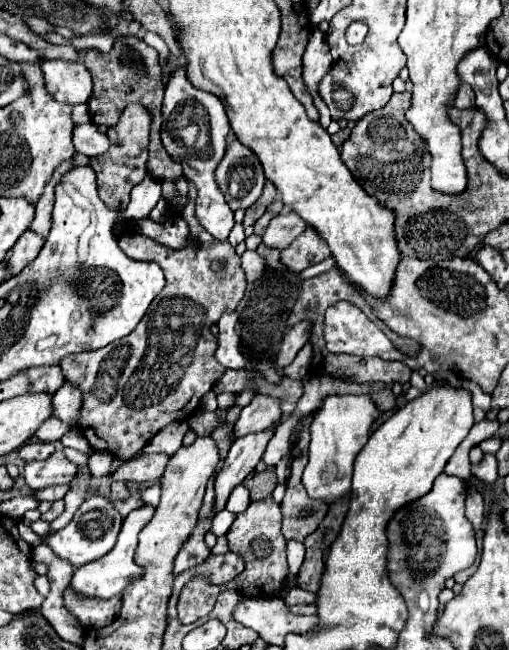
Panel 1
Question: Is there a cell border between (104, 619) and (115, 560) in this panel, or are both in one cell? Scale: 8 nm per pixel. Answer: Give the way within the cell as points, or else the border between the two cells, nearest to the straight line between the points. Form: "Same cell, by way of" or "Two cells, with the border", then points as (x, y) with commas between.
Two cells, with the border (70, 587), (74, 595), (79, 595), (80, 597), (86, 597), (90, 599), (94, 597), (107, 599), (113, 598), (113, 596), (120, 596)

